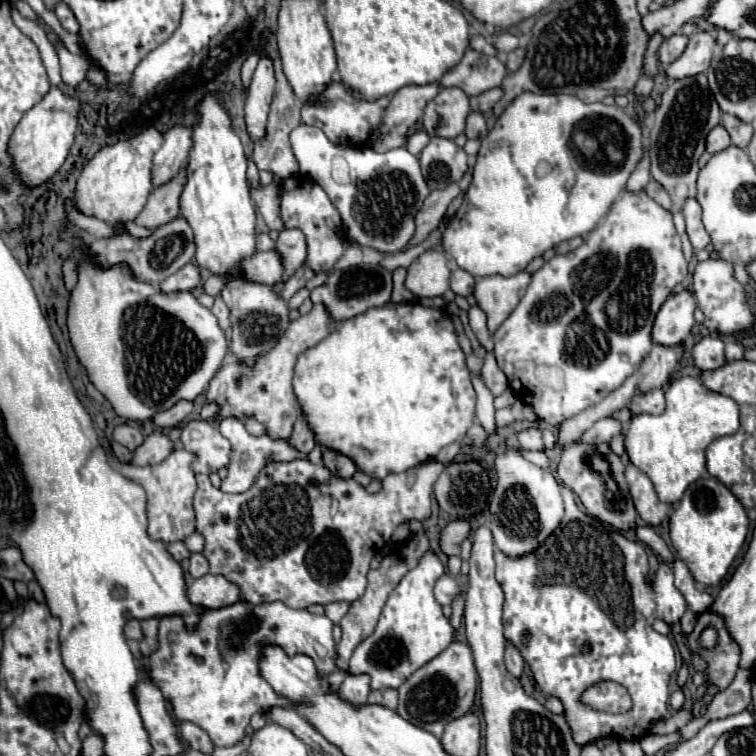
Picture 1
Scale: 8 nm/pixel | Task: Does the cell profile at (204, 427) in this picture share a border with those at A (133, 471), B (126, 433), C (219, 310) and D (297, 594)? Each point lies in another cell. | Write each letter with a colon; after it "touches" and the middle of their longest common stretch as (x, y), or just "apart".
A: touches (193, 453)
B: apart
C: apart
D: touches (202, 473)

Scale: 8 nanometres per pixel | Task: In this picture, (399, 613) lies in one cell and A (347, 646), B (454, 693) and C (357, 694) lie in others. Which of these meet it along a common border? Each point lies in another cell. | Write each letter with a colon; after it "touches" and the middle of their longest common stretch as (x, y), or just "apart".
A: touches (384, 605)
B: touches (425, 663)
C: touches (364, 674)

